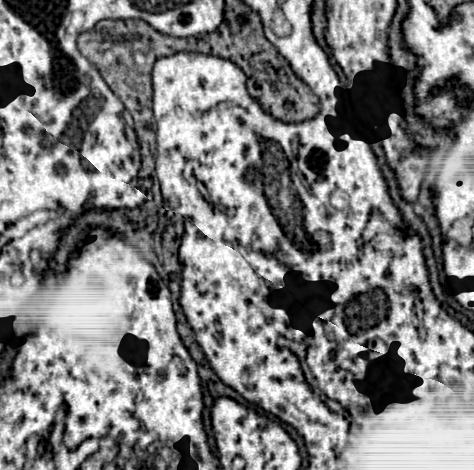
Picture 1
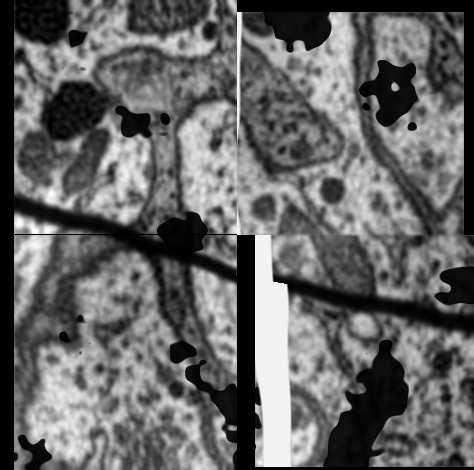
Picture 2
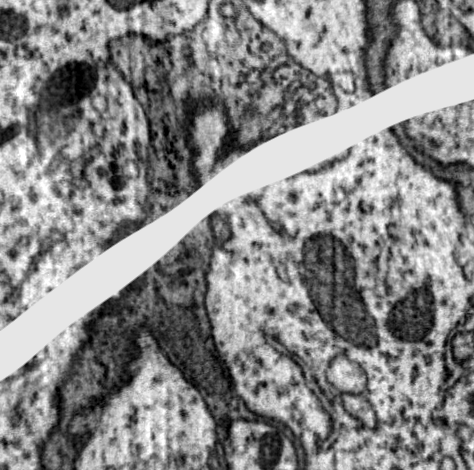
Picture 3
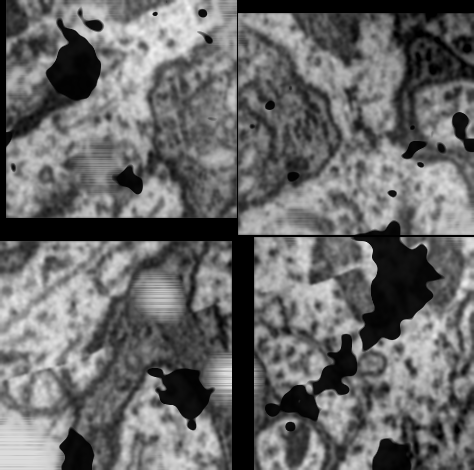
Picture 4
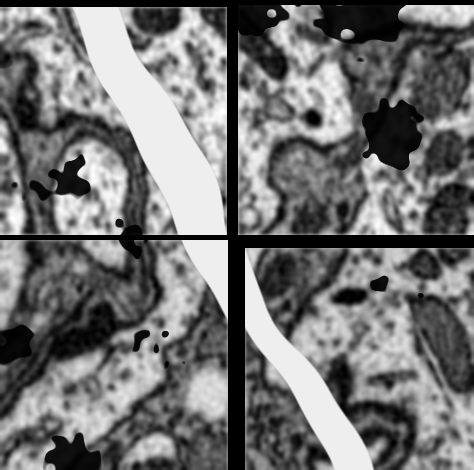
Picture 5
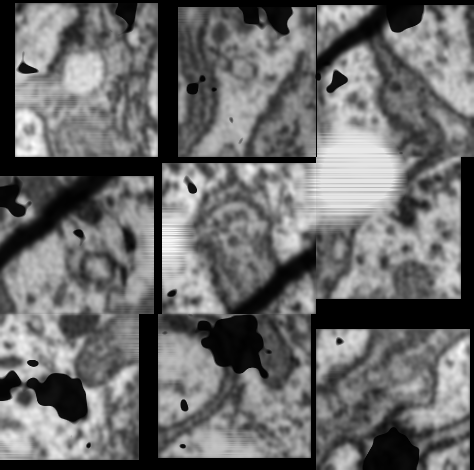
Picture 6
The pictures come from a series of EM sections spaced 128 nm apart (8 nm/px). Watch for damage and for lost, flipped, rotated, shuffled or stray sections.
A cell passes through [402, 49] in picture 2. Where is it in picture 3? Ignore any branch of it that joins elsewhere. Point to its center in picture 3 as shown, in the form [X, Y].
[456, 123]

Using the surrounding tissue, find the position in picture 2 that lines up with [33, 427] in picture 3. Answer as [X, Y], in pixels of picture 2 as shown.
[31, 397]

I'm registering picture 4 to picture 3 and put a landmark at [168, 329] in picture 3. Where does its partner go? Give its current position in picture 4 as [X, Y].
[140, 319]

